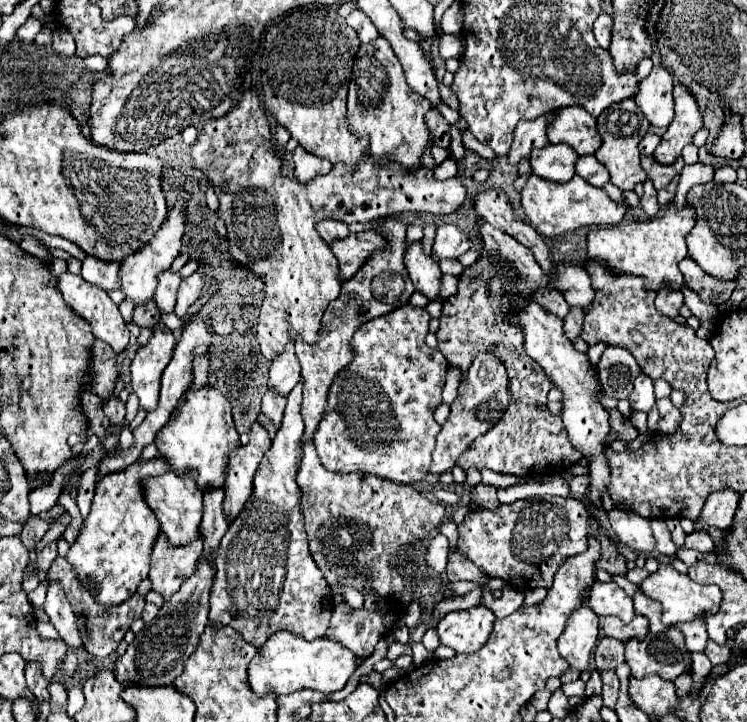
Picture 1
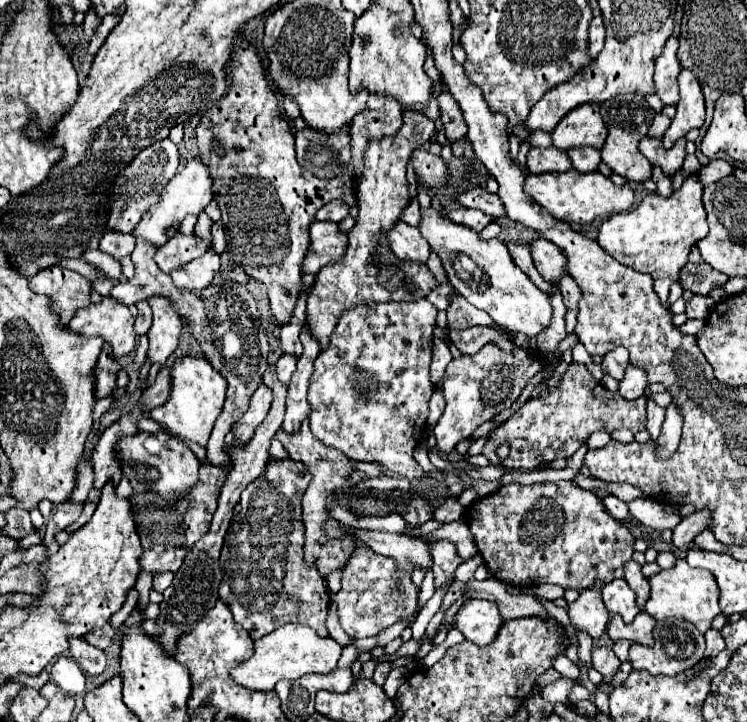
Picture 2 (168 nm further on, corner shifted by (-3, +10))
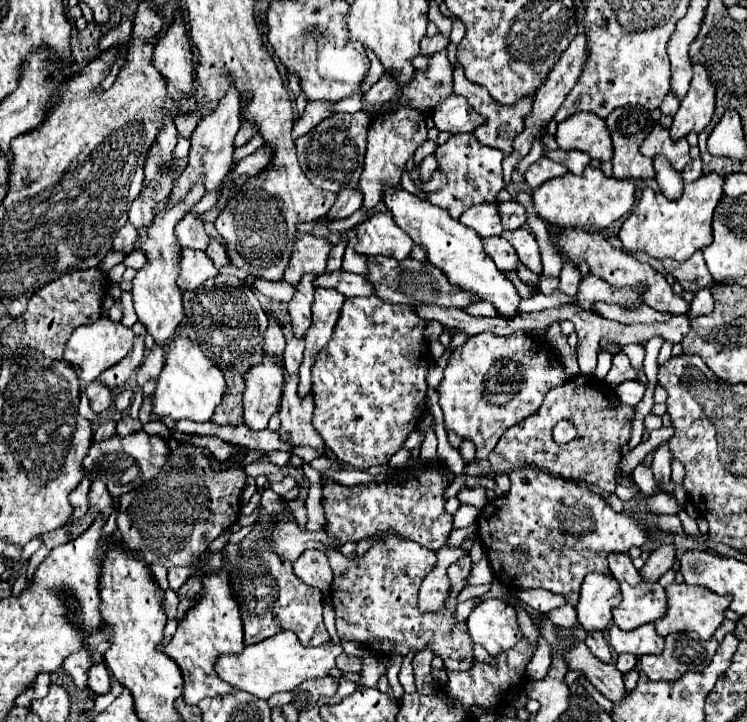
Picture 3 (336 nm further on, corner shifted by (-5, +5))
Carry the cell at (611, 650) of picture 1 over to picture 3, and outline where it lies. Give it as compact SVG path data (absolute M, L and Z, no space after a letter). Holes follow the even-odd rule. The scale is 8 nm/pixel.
M631 653L619 655L619 659L617 659L617 663L615 663L615 667L617 667L621 673L627 673L627 671L635 669L635 665L637 665L637 655L631 655Z

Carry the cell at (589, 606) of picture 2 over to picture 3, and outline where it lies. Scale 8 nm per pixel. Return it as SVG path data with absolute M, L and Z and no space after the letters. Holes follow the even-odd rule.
M591 573L585 577L583 587L581 587L581 599L577 603L577 615L579 615L579 623L585 631L605 631L607 625L611 623L611 609L615 605L619 605L619 583L609 577L609 575L599 575L599 573Z

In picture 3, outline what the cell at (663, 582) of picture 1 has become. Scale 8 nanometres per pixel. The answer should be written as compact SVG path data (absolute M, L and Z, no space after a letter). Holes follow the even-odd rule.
M671 583L667 589L667 611L661 619L655 621L655 629L661 637L675 633L675 631L695 631L701 639L711 639L715 629L723 623L723 611L729 607L731 599L719 597L707 587L701 585L687 585L687 583Z

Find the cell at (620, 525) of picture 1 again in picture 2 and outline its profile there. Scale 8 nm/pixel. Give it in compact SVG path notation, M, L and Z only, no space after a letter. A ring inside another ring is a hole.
M605 496L603 498L603 506L607 508L607 512L613 516L613 518L617 518L617 520L621 520L621 522L629 522L629 508L627 508L627 504L623 502L623 500L619 500L617 496Z

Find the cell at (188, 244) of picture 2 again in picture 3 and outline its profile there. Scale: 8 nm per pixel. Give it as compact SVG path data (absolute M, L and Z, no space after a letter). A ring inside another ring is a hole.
M187 213L175 227L175 237L179 247L189 247L189 249L201 249L205 251L209 245L209 237L203 231L203 221L197 219L195 213Z

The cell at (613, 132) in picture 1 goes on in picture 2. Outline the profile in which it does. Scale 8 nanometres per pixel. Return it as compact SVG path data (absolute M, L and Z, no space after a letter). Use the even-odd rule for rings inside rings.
M641 94L617 96L617 98L601 104L601 116L603 116L603 120L605 120L607 128L609 128L607 142L605 142L605 146L601 148L601 158L603 158L603 162L605 162L613 172L617 172L619 176L623 176L623 178L627 178L627 180L633 180L633 182L649 180L649 178L651 178L651 164L649 164L649 160L643 158L643 154L641 154L639 148L637 148L639 140L647 134L653 118L655 118L655 112L653 112L651 106L647 104L647 100L645 100Z

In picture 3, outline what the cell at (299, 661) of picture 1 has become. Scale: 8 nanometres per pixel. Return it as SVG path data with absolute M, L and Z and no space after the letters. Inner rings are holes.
M281 631L265 639L263 643L247 645L245 651L239 655L221 655L219 663L215 663L215 669L217 675L235 689L247 691L259 699L269 699L275 693L291 691L305 679L327 677L329 671L335 667L337 655L341 653L343 649L339 645L333 645L331 641L321 647L303 647L293 631Z

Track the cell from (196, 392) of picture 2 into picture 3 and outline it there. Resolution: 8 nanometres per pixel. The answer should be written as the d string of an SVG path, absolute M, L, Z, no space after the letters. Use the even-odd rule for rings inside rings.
M177 337L167 351L167 359L163 365L161 375L157 377L157 389L153 399L153 413L177 419L189 419L189 421L209 421L215 407L221 403L221 397L227 389L225 377L219 371L215 363L209 361L209 357L203 355L199 343Z

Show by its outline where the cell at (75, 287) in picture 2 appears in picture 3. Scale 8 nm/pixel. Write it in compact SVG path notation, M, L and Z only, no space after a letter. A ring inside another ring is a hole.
M87 269L63 275L61 279L51 281L47 287L39 289L35 295L31 295L27 311L3 331L3 355L13 355L17 353L19 345L25 345L41 351L51 359L61 359L71 331L79 325L91 325L101 317L101 297L107 285L109 281L99 273L99 269Z

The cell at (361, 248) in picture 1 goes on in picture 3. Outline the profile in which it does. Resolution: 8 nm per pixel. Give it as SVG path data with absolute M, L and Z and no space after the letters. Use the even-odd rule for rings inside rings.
M297 233L295 255L291 257L283 279L291 285L297 285L305 273L323 275L331 247L333 245L327 239L319 239L311 233Z

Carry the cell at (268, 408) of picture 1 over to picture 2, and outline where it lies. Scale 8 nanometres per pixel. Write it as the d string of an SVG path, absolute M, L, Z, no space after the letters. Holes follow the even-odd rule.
M281 354L281 358L277 360L277 378L287 384L295 372L295 364L297 358L293 358L293 354Z

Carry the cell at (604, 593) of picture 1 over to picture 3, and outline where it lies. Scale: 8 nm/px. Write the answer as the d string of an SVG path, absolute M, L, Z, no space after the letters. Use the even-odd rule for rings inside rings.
M643 581L639 587L621 583L621 603L613 609L613 623L623 631L653 623L665 613L665 589L659 583Z

